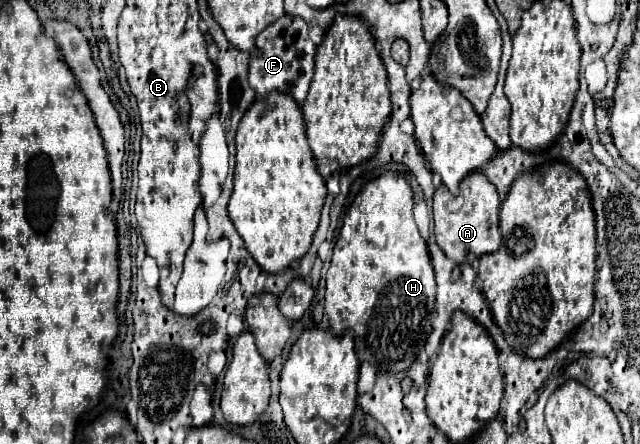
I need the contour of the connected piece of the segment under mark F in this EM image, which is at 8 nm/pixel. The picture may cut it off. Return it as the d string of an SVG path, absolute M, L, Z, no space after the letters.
M282 16L264 28L262 34L256 38L256 48L250 52L250 66L248 66L248 80L250 86L256 90L258 98L266 98L270 92L286 92L298 104L306 100L310 80L314 74L314 56L316 46L308 36L308 24L296 16Z

